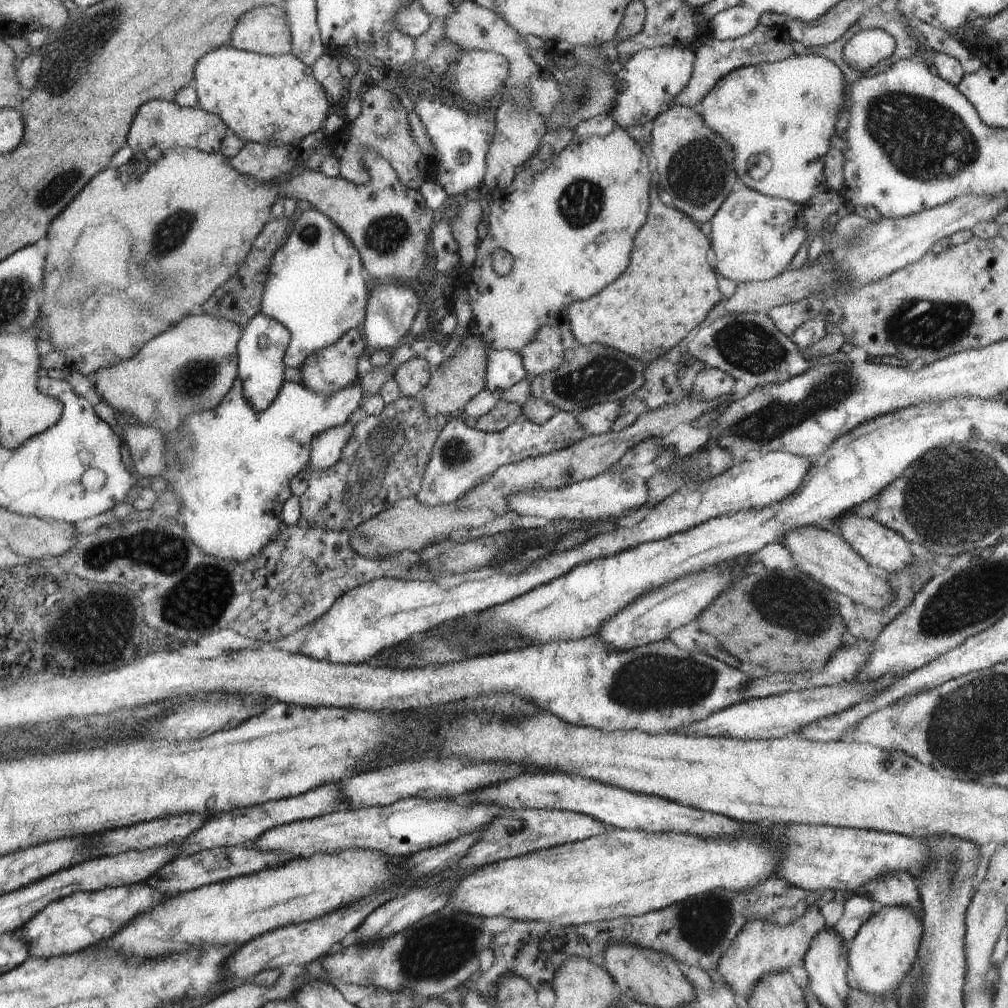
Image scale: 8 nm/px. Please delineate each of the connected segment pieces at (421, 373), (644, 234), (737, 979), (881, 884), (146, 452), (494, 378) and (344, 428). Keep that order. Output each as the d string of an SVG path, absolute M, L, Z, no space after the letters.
M412 358L396 367L394 379L404 397L418 398L430 380L433 368L423 358Z
M650 190L646 222L632 241L628 270L592 298L569 304L564 314L575 340L580 344L602 344L634 356L643 364L654 362L660 357L656 348L666 352L682 338L687 340L698 326L704 324L710 309L724 300L724 294L718 288L718 273L712 263L708 238L691 218L678 209L664 205L656 196L656 190Z
M808 905L805 913L787 926L779 926L770 920L750 920L720 958L716 971L722 975L724 982L730 986L739 1001L750 998L756 982L760 982L762 976L770 972L788 971L790 966L803 966L810 942L824 928L826 921L815 905Z
M894 872L874 878L864 885L869 896L883 906L908 906L914 914L922 915L922 899L916 885L916 878L908 872Z
M116 413L116 422L126 438L126 444L136 468L136 474L141 478L145 476L162 477L166 472L166 458L164 448L166 436L162 436L162 430L152 426L140 426L130 424L124 414Z
M486 347L486 390L502 390L528 377L518 352Z
M361 407L355 416L351 416L346 424L324 430L322 434L314 436L314 440L310 443L310 470L326 470L334 466L342 456L342 450L346 446L346 442L350 440L351 431L354 430L358 417L363 417L364 412Z

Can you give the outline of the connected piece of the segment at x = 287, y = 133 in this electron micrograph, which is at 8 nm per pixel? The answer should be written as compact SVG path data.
M218 48L198 60L194 84L200 108L222 118L243 141L264 146L298 146L308 134L323 130L333 108L312 68L291 52L270 56Z

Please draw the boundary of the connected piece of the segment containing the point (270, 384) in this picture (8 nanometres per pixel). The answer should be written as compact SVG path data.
M264 314L253 316L242 329L238 341L238 377L241 381L242 398L250 403L255 411L266 410L272 404L284 380L285 364L283 356L291 339L290 331L281 322Z

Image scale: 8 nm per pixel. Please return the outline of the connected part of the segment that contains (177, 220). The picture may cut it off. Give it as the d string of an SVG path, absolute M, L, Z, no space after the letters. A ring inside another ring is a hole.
M172 148L162 151L162 155L158 160L143 161L132 160L126 165L120 167L108 167L106 170L99 172L77 195L56 218L49 224L47 230L48 248L45 254L44 265L44 288L42 292L41 308L37 320L38 330L46 331L50 336L50 342L54 346L54 350L64 354L66 358L66 366L70 370L78 371L80 374L90 378L94 372L106 366L114 366L116 362L124 362L130 360L143 346L146 346L151 338L170 330L177 321L181 321L185 316L196 312L200 308L200 304L204 304L214 291L223 284L226 284L236 272L239 266L244 262L246 255L252 248L254 239L262 232L266 223L270 220L272 206L274 202L278 202L278 198L292 198L292 200L305 200L310 202L311 206L327 216L338 230L342 230L350 239L354 248L360 255L362 264L368 278L376 278L383 283L406 283L409 286L416 288L418 274L426 264L428 259L428 234L433 228L434 214L427 207L422 193L418 190L410 190L406 188L402 181L398 178L396 171L384 158L374 150L374 148L364 148L362 150L362 164L366 166L370 174L370 182L356 186L352 182L343 179L342 177L326 177L323 173L308 169L300 169L289 177L279 179L273 182L258 182L256 178L244 176L238 170L234 169L221 152L220 153L205 153L196 149L190 148Z

